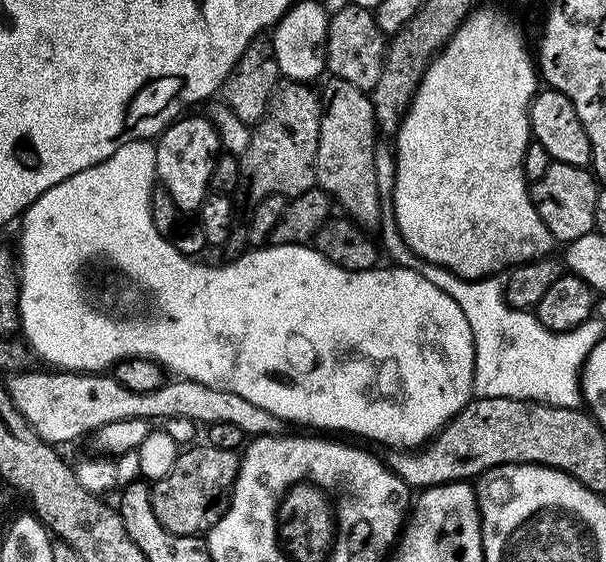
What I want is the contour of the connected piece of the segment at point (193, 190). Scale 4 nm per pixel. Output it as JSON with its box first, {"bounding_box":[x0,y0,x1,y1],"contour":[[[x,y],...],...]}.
{"bounding_box":[154,116,220,211],"contour":[[[190,116],[179,117],[158,134],[154,146],[156,151],[154,172],[157,184],[161,188],[162,185],[166,188],[166,193],[174,200],[176,208],[197,211],[210,189],[214,162],[220,156],[220,138],[209,116]]]}

